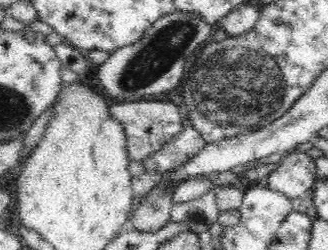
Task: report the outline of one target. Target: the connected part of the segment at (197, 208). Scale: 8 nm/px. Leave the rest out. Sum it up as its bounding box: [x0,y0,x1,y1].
[169,189,219,234]

